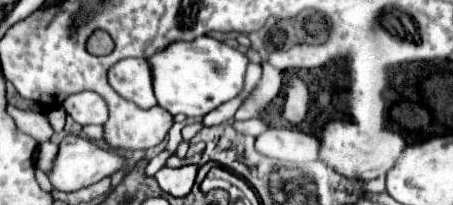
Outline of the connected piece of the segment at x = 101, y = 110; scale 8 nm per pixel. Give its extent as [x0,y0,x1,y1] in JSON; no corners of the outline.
[62,91,108,125]

